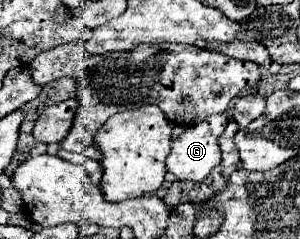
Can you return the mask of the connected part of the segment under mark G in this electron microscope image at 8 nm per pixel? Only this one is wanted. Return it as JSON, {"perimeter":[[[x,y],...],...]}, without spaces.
{"perimeter":[[[213,114],[207,120],[203,120],[197,126],[185,128],[185,132],[173,140],[171,144],[171,154],[167,156],[167,170],[175,174],[179,180],[191,180],[191,182],[201,182],[219,162],[221,162],[221,152],[217,138],[223,134],[223,128],[229,122],[229,114]]]}

